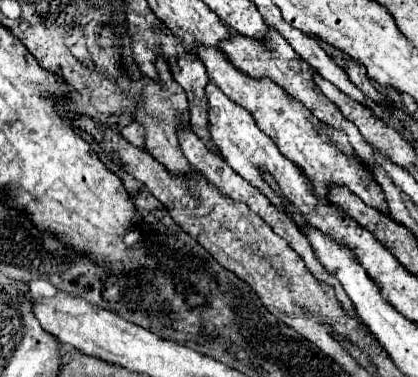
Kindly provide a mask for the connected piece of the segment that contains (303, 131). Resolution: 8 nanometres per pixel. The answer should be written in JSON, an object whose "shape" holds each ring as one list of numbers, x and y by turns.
{"shape":[[196,43,194,47,198,51,198,59,206,65,210,79,232,101,236,101,238,105,242,105,244,109,252,113,252,117,256,119,256,125,278,145,280,153,286,155,292,163,296,163,304,171,304,175,312,181,314,193,318,193,318,197,326,199,328,185,338,183,338,185,346,185,366,205,378,209,380,213,388,211,382,187,374,181,374,177,370,177,370,173,366,173,366,169,362,169,362,165,358,165,358,161,350,161,348,157,342,157,342,153,338,153,338,149,334,149,334,145,326,141,326,135,316,131,316,127,320,125,318,119,306,107,302,107,300,101,294,101,294,97,290,97,282,87,272,83,268,77,254,79,246,75,236,65,232,65,232,61,228,61,228,57,220,53,218,49,212,49,200,43]]}

